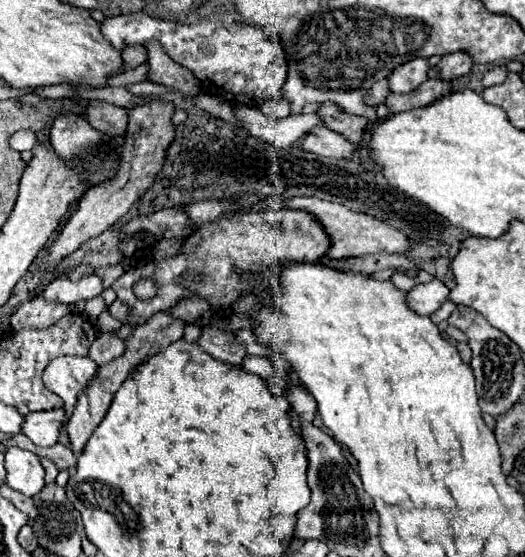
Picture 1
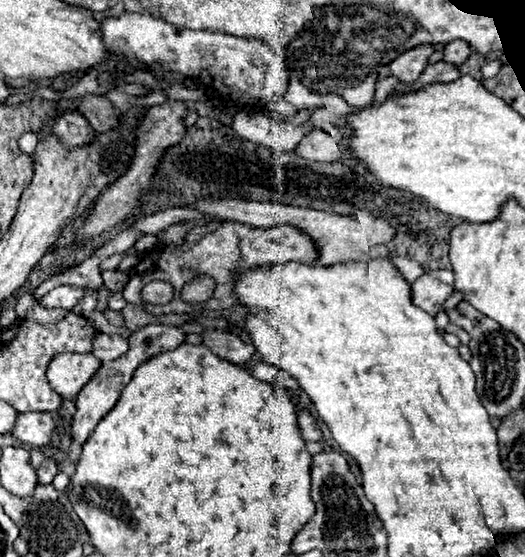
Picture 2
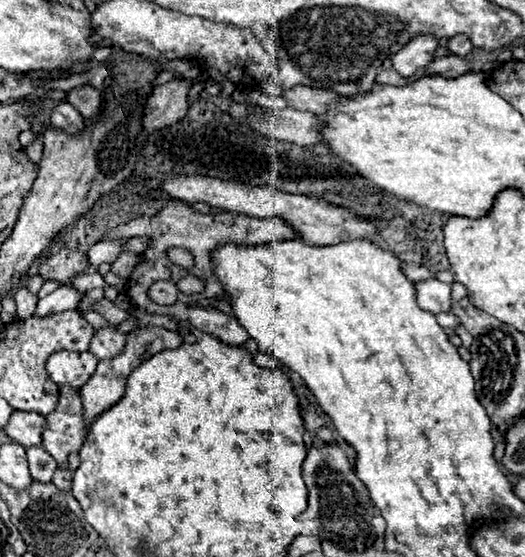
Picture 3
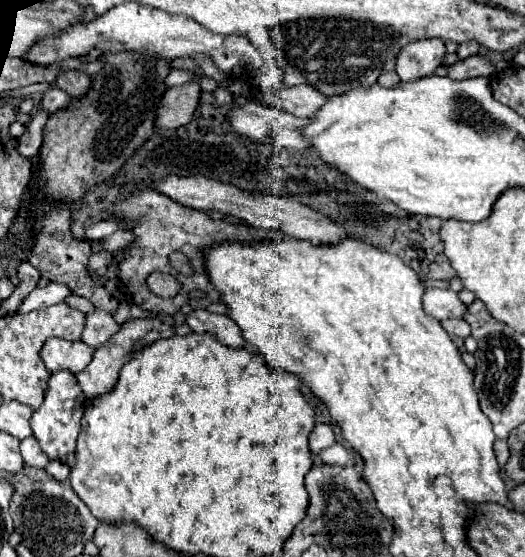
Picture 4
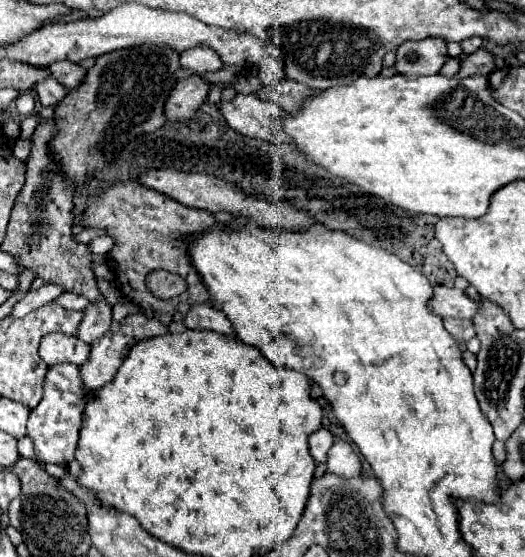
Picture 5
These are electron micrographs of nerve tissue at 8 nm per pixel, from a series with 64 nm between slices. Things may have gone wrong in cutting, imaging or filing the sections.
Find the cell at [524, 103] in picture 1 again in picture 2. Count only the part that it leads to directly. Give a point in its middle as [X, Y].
[513, 85]

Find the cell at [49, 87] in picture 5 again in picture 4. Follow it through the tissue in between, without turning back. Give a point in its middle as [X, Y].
[54, 101]

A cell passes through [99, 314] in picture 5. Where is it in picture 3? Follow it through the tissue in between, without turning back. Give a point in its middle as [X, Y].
[109, 343]

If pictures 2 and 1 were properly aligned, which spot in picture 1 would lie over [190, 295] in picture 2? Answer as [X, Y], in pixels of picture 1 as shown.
[183, 288]

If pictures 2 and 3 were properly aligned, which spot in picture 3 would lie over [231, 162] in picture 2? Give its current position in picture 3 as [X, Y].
[225, 149]

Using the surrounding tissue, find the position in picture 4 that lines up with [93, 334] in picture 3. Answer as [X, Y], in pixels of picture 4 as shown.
[89, 327]

